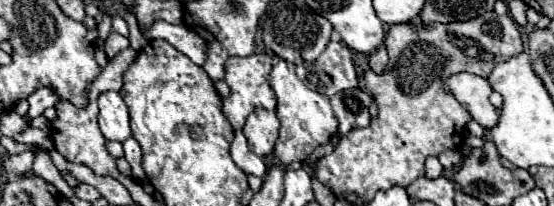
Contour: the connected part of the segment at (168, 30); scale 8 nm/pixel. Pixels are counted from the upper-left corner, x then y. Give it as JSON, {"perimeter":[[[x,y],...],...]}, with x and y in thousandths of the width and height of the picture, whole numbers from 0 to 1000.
{"perimeter":[[[287,97],[276,117],[276,136],[265,146],[265,175],[269,175],[269,194],[280,194],[280,184],[301,194],[309,223],[316,223],[323,252],[330,252],[356,320],[366,320],[366,291],[374,282],[370,194],[363,204],[363,175],[352,165],[334,117],[316,126],[316,117]]]}

